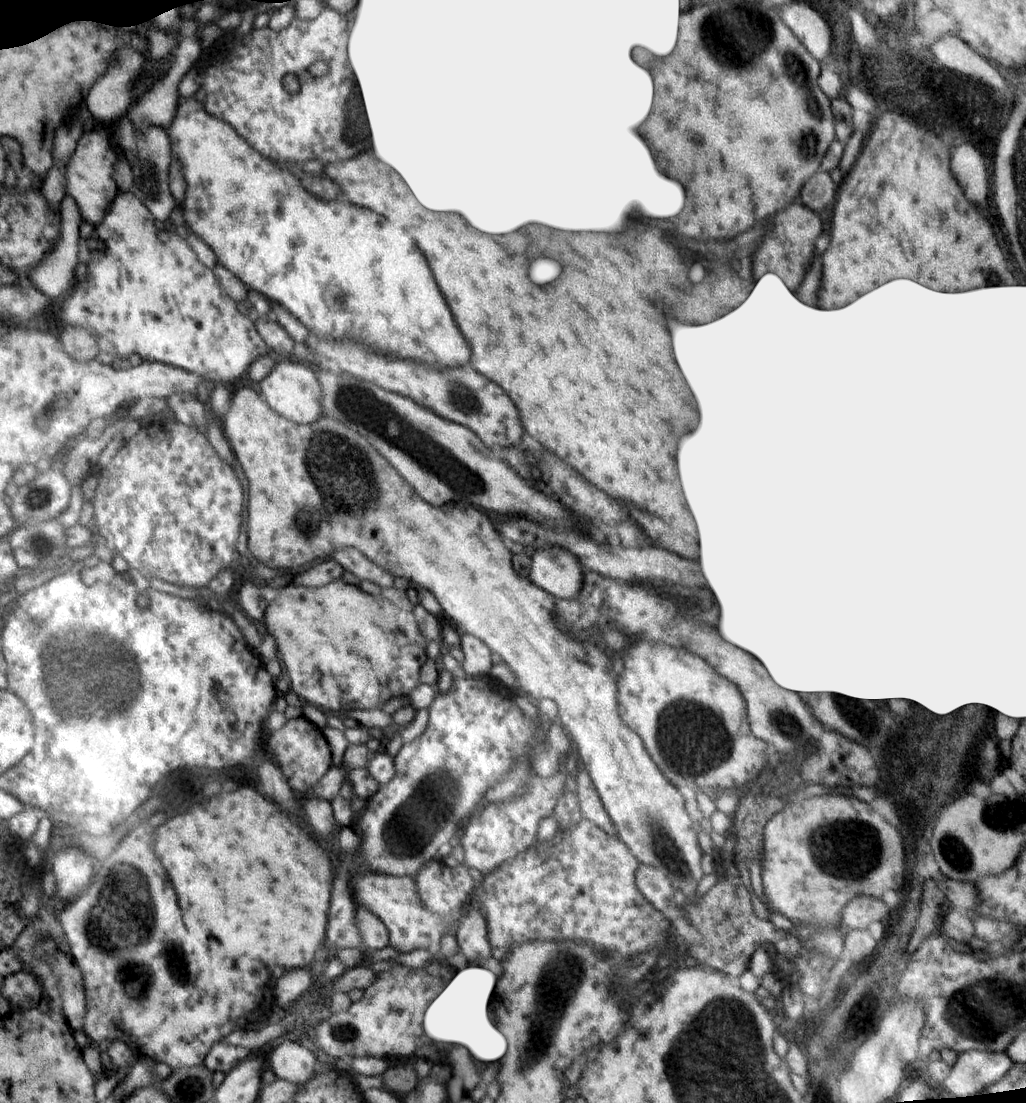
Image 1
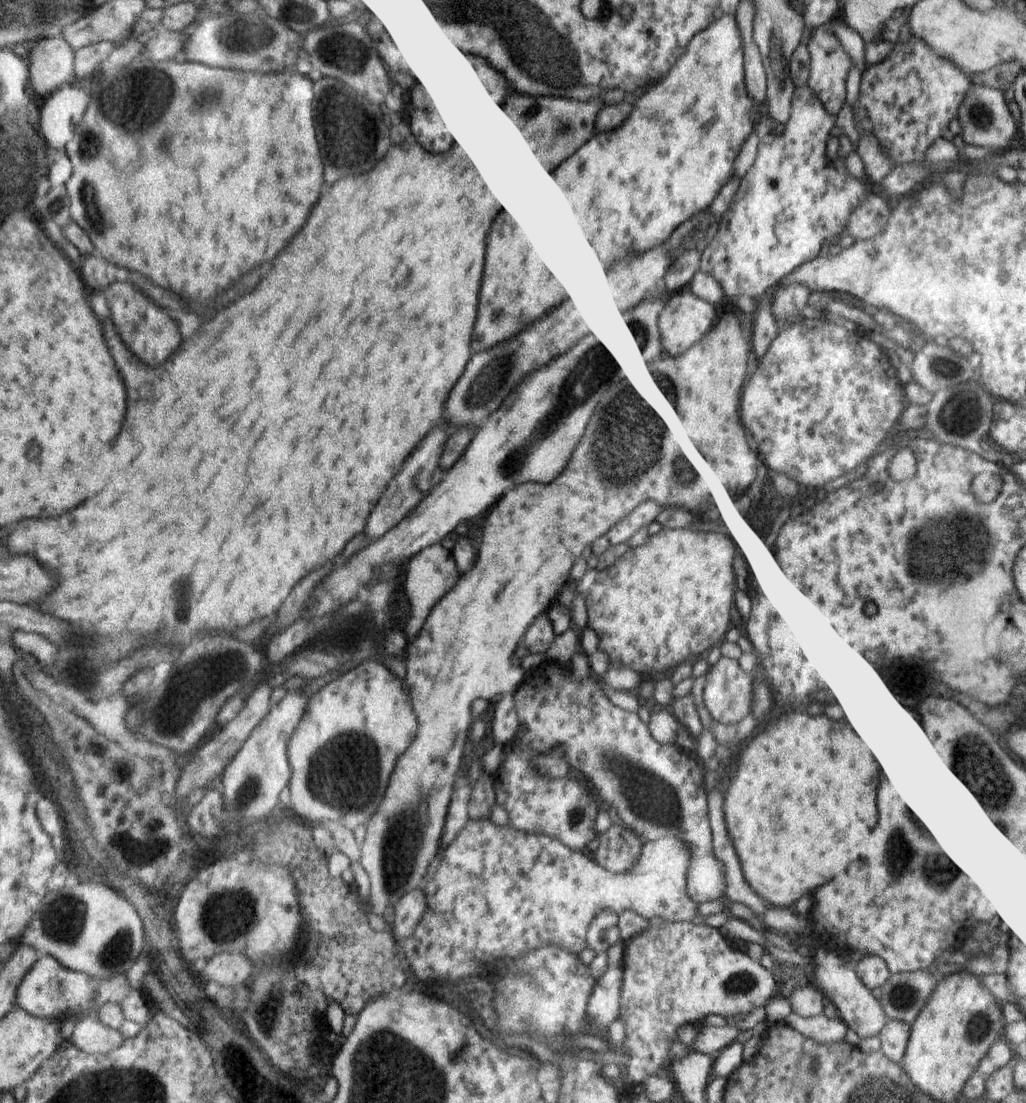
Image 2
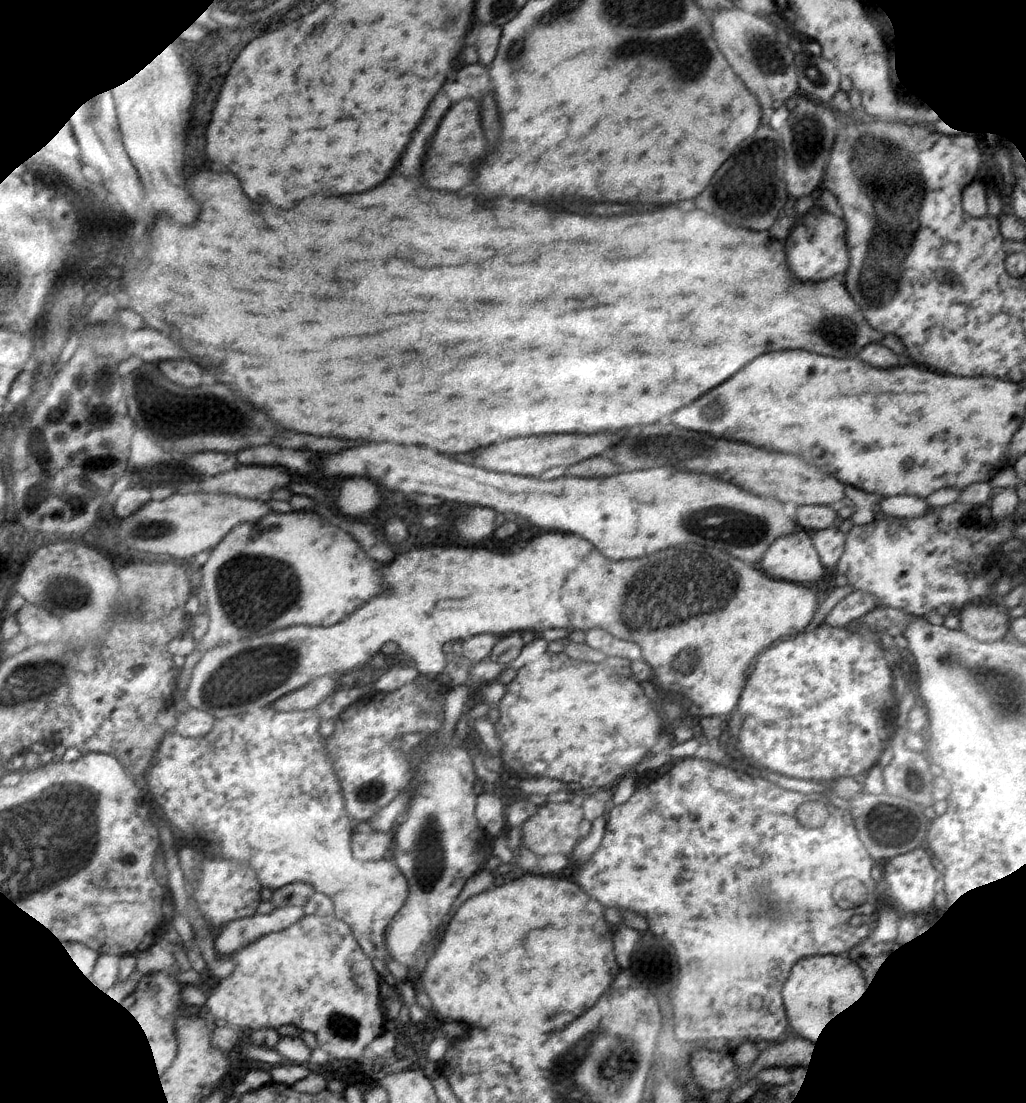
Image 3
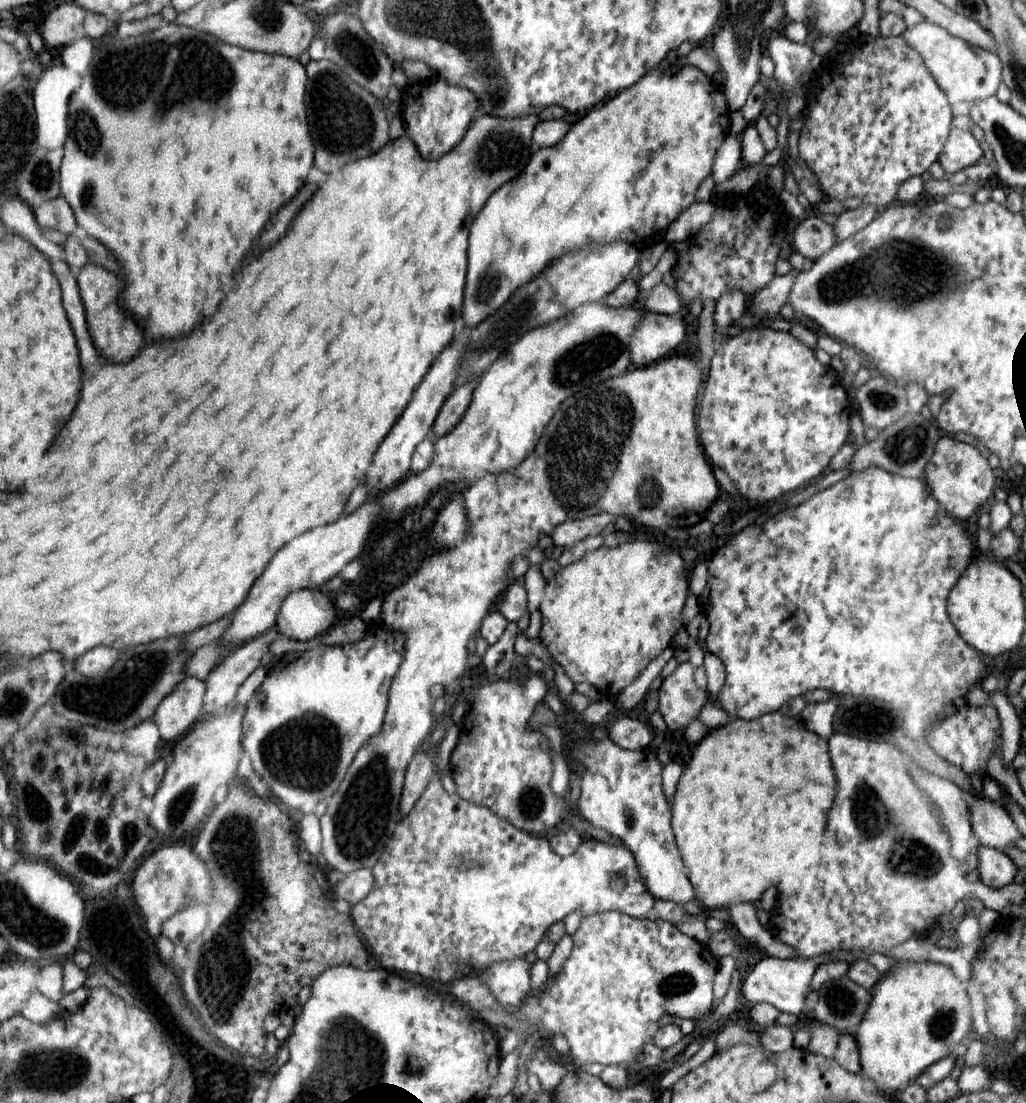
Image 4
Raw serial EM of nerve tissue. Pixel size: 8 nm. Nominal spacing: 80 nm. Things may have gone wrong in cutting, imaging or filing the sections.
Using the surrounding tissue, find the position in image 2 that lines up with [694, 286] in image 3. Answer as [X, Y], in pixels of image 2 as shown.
[386, 242]

